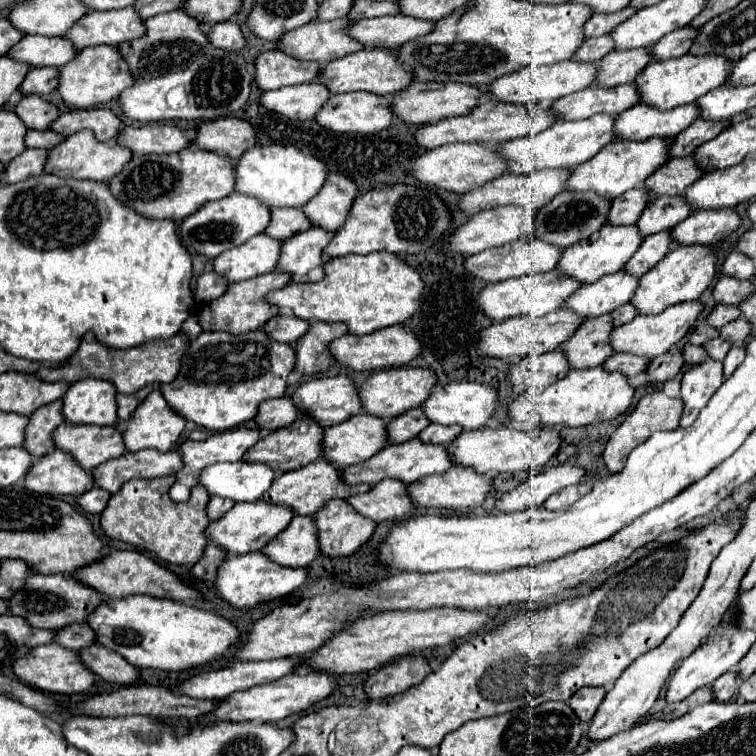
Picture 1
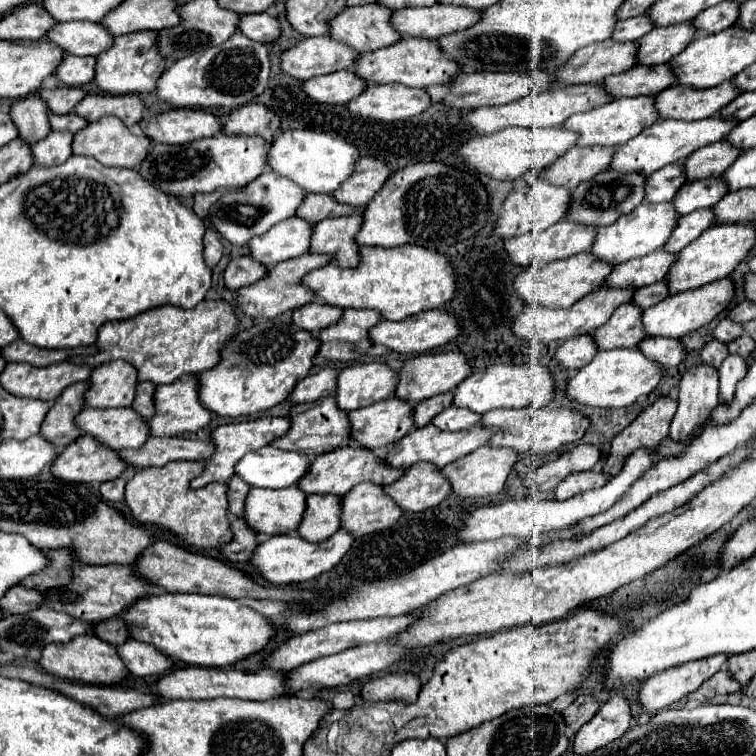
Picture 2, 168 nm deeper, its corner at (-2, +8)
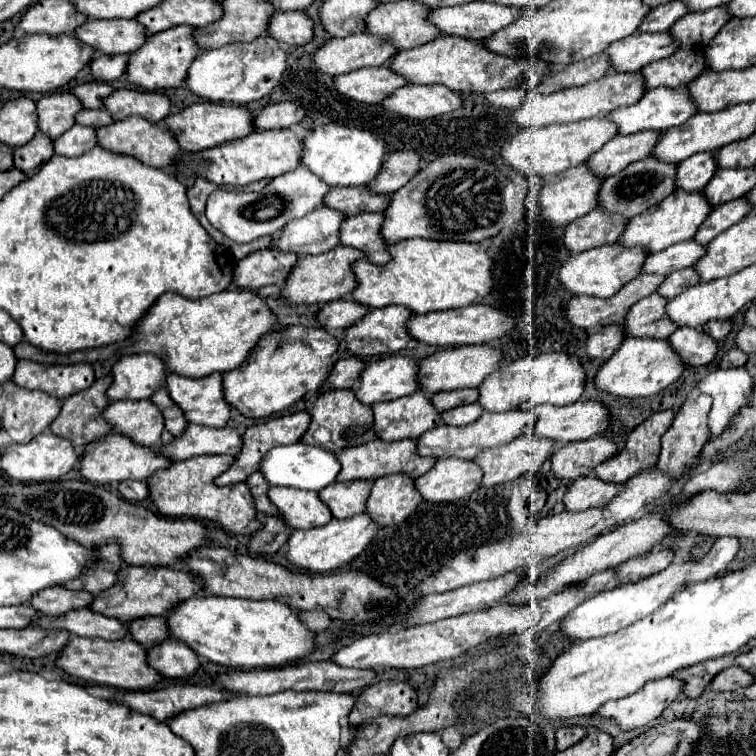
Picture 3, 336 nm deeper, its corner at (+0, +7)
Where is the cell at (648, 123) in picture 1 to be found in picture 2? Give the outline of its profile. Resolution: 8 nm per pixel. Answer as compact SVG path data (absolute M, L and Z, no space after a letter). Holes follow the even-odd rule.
M731 81L707 89L679 87L675 83L657 95L655 107L663 119L681 117L683 121L701 121L717 115L741 93L743 91L735 91L735 87L731 87Z

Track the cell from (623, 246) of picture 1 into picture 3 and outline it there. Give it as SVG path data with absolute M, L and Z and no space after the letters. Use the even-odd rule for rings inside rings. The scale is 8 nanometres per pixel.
M675 190L665 200L661 200L661 204L649 208L649 212L643 212L641 216L635 216L633 220L629 220L617 242L625 248L643 246L647 252L659 252L659 250L665 250L673 244L691 240L709 212L711 212L711 206L701 196L701 192Z

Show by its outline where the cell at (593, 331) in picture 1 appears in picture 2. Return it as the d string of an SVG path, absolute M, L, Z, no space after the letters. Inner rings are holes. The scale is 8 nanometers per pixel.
M635 303L621 305L611 319L599 327L593 335L599 349L617 349L617 347L637 347L647 333L641 323L643 309Z

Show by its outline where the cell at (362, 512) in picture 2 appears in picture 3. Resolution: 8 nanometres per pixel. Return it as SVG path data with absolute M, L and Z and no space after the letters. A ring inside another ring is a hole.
M381 476L371 486L365 514L379 526L393 526L403 522L421 502L409 476Z

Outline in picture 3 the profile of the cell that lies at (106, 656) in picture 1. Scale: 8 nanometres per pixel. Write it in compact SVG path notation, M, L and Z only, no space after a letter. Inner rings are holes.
M165 640L147 650L147 664L165 678L181 678L193 674L199 660L189 646L175 640Z

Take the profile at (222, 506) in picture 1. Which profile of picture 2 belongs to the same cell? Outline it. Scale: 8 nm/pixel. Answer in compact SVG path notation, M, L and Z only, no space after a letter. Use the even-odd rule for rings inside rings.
M233 475L227 485L229 485L229 513L231 513L231 521L233 521L237 517L243 517L243 503L247 499L251 485L243 483L243 479L239 479L237 475Z

